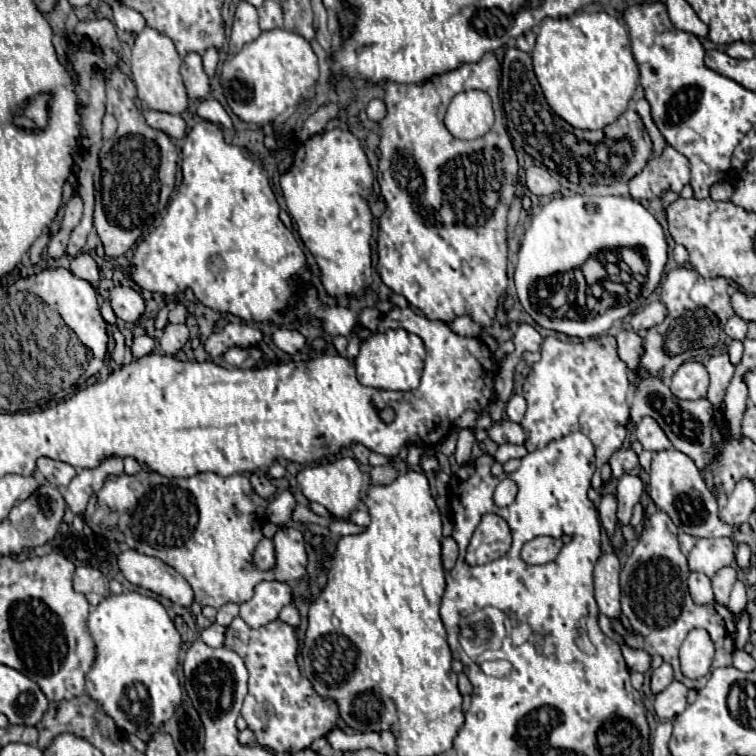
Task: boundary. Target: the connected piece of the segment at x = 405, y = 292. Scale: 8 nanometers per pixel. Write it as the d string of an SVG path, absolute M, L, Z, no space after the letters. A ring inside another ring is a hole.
M492 52L484 54L484 58L478 64L464 64L464 66L460 66L456 70L440 74L438 78L430 78L422 86L418 86L418 84L396 84L396 82L386 84L384 102L386 102L388 114L378 124L380 152L382 152L380 154L380 166L378 166L378 170L380 170L378 184L380 184L382 196L386 200L386 212L382 214L380 224L378 224L378 274L380 274L382 282L394 294L402 294L412 306L420 308L426 314L428 320L452 322L458 316L470 316L476 324L480 324L482 328L488 328L488 326L494 324L500 298L504 298L504 294L506 294L506 286L508 286L508 276L506 276L506 214L508 214L510 202L514 200L514 188L516 188L516 182L518 182L518 158L516 158L516 152L512 148L510 136L508 136L506 126L504 126L504 118L502 118L504 110L502 110L502 102L498 98L498 88L500 88L500 64L498 64L498 60L496 60L496 56ZM462 90L482 90L492 98L496 122L494 122L492 130L482 138L458 140L458 138L450 136L450 132L446 132L446 126L444 126L446 104L450 104L454 94L458 94Z

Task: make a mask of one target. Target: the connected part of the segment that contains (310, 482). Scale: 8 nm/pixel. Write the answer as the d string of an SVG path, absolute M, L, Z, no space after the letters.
M338 458L326 464L318 464L318 466L310 466L310 468L302 468L296 476L298 486L302 488L302 494L310 500L310 502L318 502L322 506L328 508L328 512L336 518L336 520L348 520L348 514L360 504L360 496L362 496L362 486L364 486L364 476L358 468L358 462L354 458Z

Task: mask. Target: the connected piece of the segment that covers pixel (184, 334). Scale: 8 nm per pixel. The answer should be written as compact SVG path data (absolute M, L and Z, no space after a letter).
M166 324L164 334L160 338L160 346L164 352L168 354L176 354L178 350L182 350L184 342L188 340L188 328L186 324Z

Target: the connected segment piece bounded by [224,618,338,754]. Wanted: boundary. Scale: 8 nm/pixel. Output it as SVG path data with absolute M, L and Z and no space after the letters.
M234 618L226 628L224 646L236 652L248 668L248 694L240 714L262 748L276 754L292 754L308 748L316 738L326 736L334 728L338 720L338 704L330 698L322 698L310 680L302 676L298 666L296 628L282 620L272 620L254 630L242 618Z

